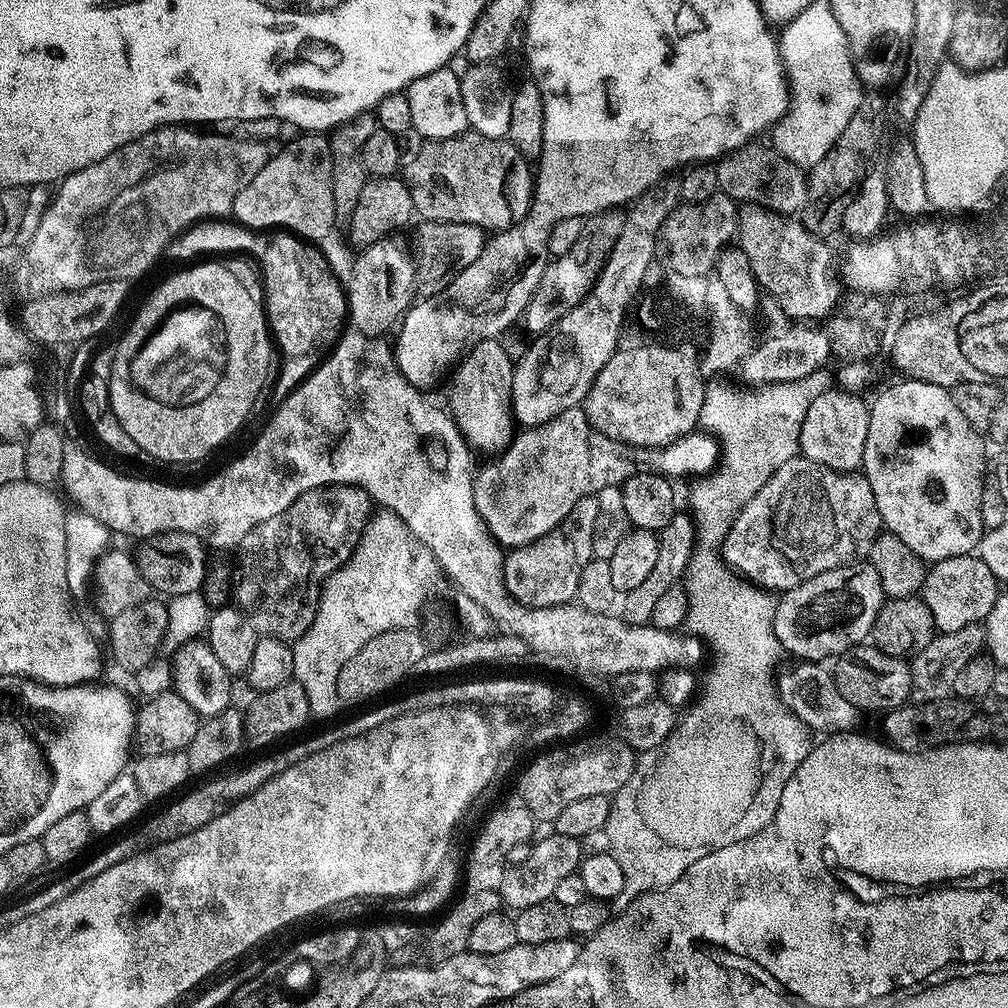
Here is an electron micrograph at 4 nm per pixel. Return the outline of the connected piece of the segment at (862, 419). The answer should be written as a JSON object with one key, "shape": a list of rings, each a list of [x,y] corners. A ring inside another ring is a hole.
{"shape":[[[825,390],[810,402],[806,418],[800,424],[799,455],[832,472],[855,473],[860,468],[864,449],[864,425],[868,422],[868,408],[856,394],[831,396]]]}

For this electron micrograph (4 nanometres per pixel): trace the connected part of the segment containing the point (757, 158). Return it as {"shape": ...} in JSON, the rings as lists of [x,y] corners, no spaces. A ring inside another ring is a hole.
{"shape":[[[749,142],[743,148],[734,150],[715,161],[716,186],[721,193],[725,192],[732,200],[740,200],[741,205],[756,204],[760,208],[768,209],[779,214],[792,214],[802,200],[802,180],[799,180],[797,169],[789,164],[782,156],[773,154],[767,147],[759,148],[756,142]]]}

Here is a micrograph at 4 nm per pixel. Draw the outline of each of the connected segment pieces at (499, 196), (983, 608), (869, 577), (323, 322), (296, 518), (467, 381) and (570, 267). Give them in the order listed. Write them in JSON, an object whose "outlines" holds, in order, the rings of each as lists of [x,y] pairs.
{"outlines":[[[[465,134],[430,140],[419,146],[416,157],[409,164],[407,161],[402,172],[417,217],[503,230],[519,224],[531,212],[534,176],[531,171],[528,173],[529,163],[507,139],[491,140]]],[[[965,554],[937,560],[925,571],[924,582],[920,585],[919,597],[923,600],[926,610],[930,610],[930,618],[934,618],[934,626],[937,633],[953,632],[954,630],[966,630],[966,626],[980,624],[990,613],[991,607],[995,605],[998,595],[998,582],[984,566],[982,566],[975,555]]],[[[853,562],[846,565],[844,568],[835,568],[834,570],[826,570],[822,574],[818,574],[814,578],[810,578],[806,582],[802,582],[798,586],[794,586],[789,592],[783,593],[776,600],[776,613],[774,614],[774,622],[772,623],[772,630],[776,635],[776,640],[780,643],[781,649],[785,653],[788,652],[792,656],[797,656],[800,662],[808,662],[804,660],[824,660],[827,656],[831,658],[839,658],[846,652],[852,651],[853,648],[863,645],[865,641],[872,635],[872,627],[874,626],[874,618],[878,614],[878,610],[883,606],[886,597],[882,586],[878,582],[878,574],[874,574],[874,570],[868,565],[867,562]]],[[[276,230],[267,236],[267,244],[264,244],[264,252],[268,256],[259,256],[255,263],[264,275],[264,296],[262,295],[262,307],[266,313],[271,339],[275,347],[284,355],[284,361],[280,364],[280,377],[276,380],[277,401],[287,401],[288,395],[293,390],[300,387],[307,376],[311,376],[325,360],[328,359],[336,343],[346,331],[346,321],[349,319],[348,298],[345,285],[340,284],[336,277],[337,269],[333,265],[324,268],[324,264],[329,260],[326,255],[324,259],[320,257],[325,253],[311,240],[296,235],[287,230]]],[[[329,484],[302,494],[282,514],[250,530],[235,553],[234,600],[240,611],[263,635],[295,641],[312,625],[322,585],[351,558],[373,515],[374,501],[363,488]]],[[[499,339],[478,342],[454,372],[454,377],[460,383],[460,393],[452,404],[456,424],[468,439],[470,447],[491,454],[503,452],[514,439],[514,424],[510,419],[514,360],[508,357],[507,350],[500,343]]],[[[620,210],[598,212],[583,221],[584,229],[576,236],[576,241],[561,254],[557,260],[549,259],[544,266],[544,273],[538,282],[538,290],[530,298],[522,317],[522,324],[532,331],[532,334],[543,334],[553,328],[563,316],[574,306],[578,306],[592,288],[596,275],[602,270],[604,258],[608,256],[622,234],[625,213]]]]}

